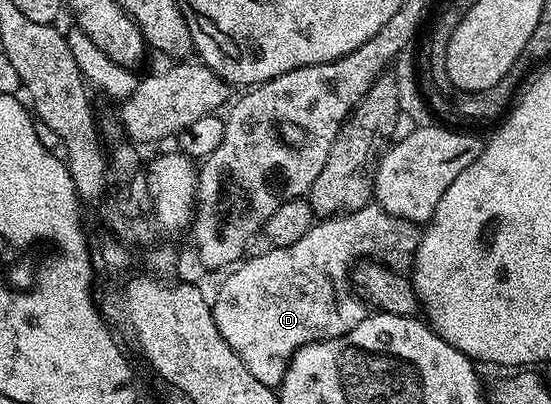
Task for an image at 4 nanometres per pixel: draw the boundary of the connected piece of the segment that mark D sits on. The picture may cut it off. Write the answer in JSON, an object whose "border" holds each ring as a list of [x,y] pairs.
{"border":[[[375,201],[357,211],[345,211],[342,215],[321,218],[309,229],[306,237],[302,237],[302,241],[294,241],[294,245],[285,247],[269,246],[268,251],[261,255],[256,255],[253,259],[245,258],[239,265],[233,266],[225,274],[229,275],[221,281],[216,299],[214,295],[211,300],[214,325],[218,327],[222,341],[226,341],[226,345],[234,349],[234,353],[238,353],[246,369],[250,369],[250,373],[254,373],[254,377],[258,377],[262,385],[279,388],[288,363],[299,347],[321,339],[336,339],[348,331],[350,320],[344,316],[344,311],[336,300],[336,287],[332,284],[332,275],[328,270],[346,262],[348,258],[360,259],[363,255],[370,255],[366,257],[379,261],[394,272],[403,272],[412,266],[421,234],[421,228],[417,224],[386,213]]]}

